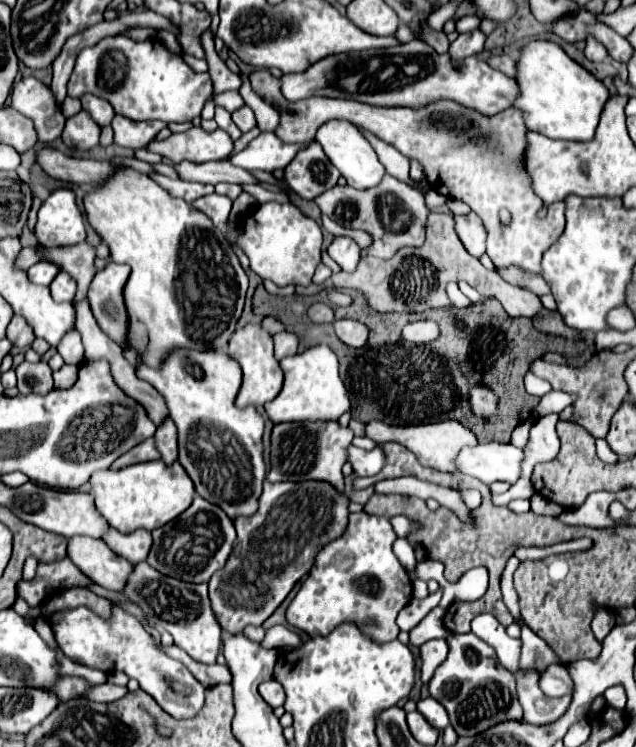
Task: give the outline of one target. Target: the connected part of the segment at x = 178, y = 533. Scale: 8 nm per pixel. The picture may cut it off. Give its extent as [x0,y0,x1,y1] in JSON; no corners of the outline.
[147,495,237,583]

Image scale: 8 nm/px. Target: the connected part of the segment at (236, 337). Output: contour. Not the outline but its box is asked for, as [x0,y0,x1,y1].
[227,323,283,407]

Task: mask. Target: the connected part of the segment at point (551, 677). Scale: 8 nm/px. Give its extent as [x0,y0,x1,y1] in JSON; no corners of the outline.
[539,667,573,697]

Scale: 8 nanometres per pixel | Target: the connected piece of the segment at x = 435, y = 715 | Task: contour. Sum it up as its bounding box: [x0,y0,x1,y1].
[417,697,449,731]

